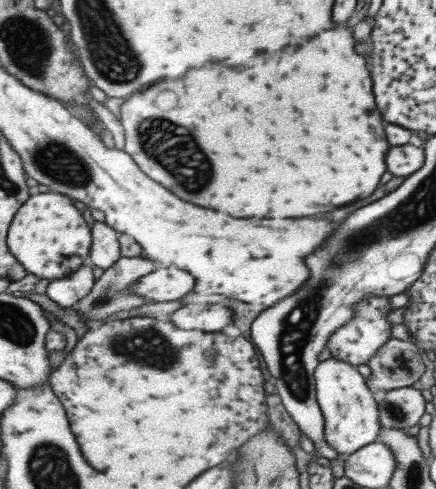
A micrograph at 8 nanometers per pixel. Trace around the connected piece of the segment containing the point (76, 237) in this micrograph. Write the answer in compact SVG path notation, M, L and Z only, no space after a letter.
M52 191L30 196L14 216L8 232L8 248L14 257L18 258L18 262L30 274L49 281L68 276L78 270L82 263L88 262L90 247L92 247L91 227L86 223L80 210L72 203L71 198Z

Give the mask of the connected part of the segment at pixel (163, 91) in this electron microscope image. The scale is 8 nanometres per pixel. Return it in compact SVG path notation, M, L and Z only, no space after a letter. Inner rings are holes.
M334 26L334 29L322 32L318 42L306 42L302 50L266 50L266 54L254 54L254 58L246 58L246 62L218 62L214 58L210 64L190 70L186 78L158 80L152 86L148 86L142 94L134 94L134 98L124 102L122 106L120 118L126 130L124 150L134 158L134 162L144 174L165 186L178 198L204 206L204 208L228 210L234 218L258 218L258 222L264 222L264 220L274 220L282 216L288 218L288 216L328 214L334 208L340 208L354 200L368 198L379 187L380 178L386 172L386 154L390 150L390 144L386 140L382 116L374 102L372 78L370 78L370 72L366 70L367 58L362 58L354 52L354 44L353 28ZM238 65L241 65L241 70L236 70L234 74L234 66Z

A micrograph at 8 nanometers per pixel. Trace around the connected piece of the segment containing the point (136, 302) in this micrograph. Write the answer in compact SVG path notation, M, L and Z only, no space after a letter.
M121 256L96 280L90 293L76 302L73 308L82 312L80 316L83 319L86 318L98 322L102 320L113 320L112 316L116 316L118 312L126 312L126 310L132 310L132 308L140 308L140 306L144 306L148 300L146 300L146 297L132 293L128 288L130 288L134 282L137 283L142 276L150 274L150 272L154 272L154 264L150 260L142 257L128 258Z

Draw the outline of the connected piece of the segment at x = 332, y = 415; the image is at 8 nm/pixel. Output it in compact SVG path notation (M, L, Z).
M330 357L319 362L314 377L317 402L324 416L324 439L332 446L332 450L350 455L362 446L376 443L381 431L378 397L369 390L357 367Z

